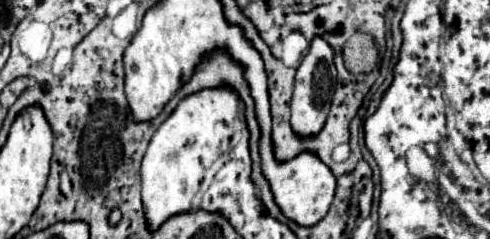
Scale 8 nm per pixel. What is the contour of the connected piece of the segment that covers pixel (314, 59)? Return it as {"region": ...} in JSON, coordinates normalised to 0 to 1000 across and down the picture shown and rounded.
{"region":[[[645,155],[637,172],[629,230],[616,247],[616,264],[604,297],[604,364],[600,364],[600,397],[596,397],[592,515],[596,515],[596,548],[616,582],[649,565],[665,515],[665,490],[669,490],[669,464],[678,439],[678,389],[686,364],[686,280],[682,280],[678,230],[682,222],[678,222],[673,188],[657,155]]]}

